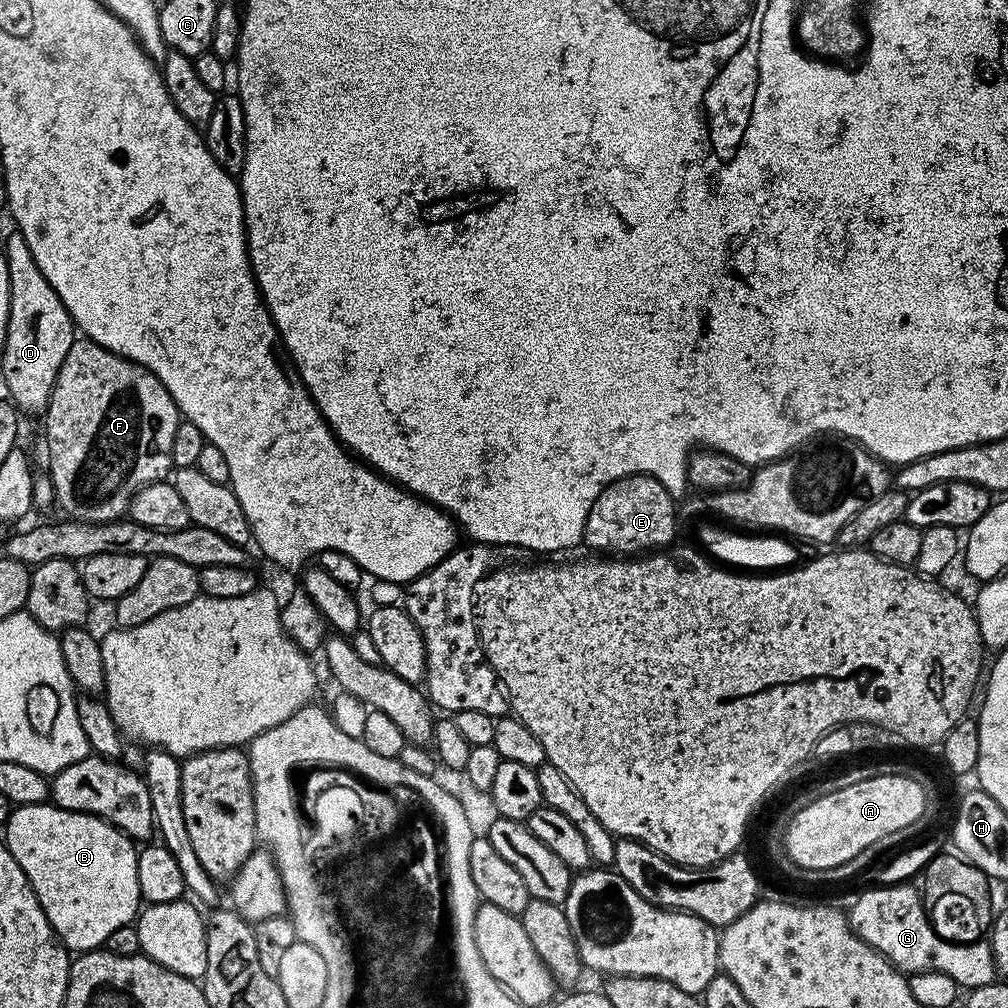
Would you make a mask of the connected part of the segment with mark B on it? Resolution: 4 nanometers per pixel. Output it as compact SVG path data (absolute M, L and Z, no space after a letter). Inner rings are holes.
M51 802L21 804L9 811L8 822L3 825L2 832L2 842L10 854L14 854L14 862L22 866L54 934L69 953L97 951L107 945L114 930L137 919L142 908L138 890L137 845L132 837L106 823L101 816L62 810Z

